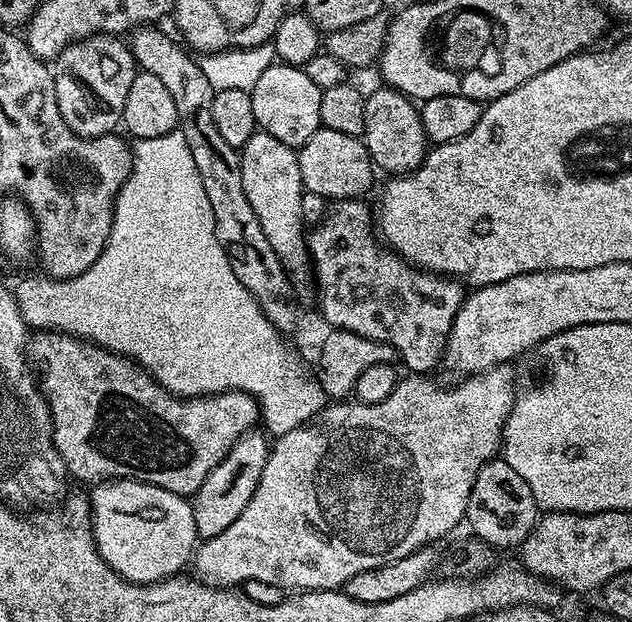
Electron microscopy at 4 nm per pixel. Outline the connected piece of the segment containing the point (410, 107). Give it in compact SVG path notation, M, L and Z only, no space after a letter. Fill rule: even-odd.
M382 88L366 95L365 128L362 132L363 143L372 163L384 170L384 175L398 176L410 174L427 159L429 143L423 121L419 115L420 107L399 90Z

